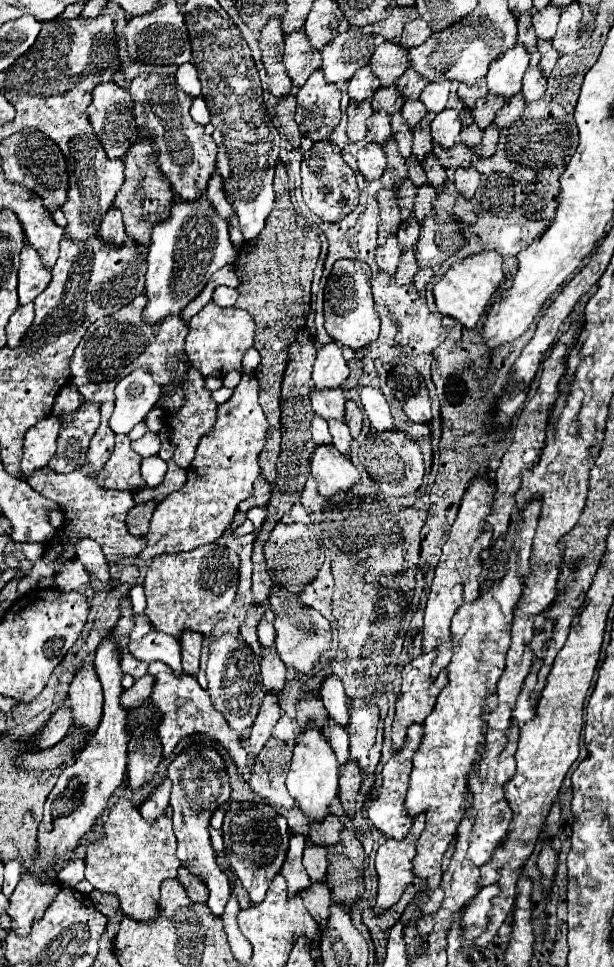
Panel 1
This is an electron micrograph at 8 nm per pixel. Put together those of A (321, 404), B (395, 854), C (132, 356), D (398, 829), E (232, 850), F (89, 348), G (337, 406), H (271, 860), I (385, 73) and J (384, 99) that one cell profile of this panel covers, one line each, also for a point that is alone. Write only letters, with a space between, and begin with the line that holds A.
A G
B
C F
D
E H
I
J

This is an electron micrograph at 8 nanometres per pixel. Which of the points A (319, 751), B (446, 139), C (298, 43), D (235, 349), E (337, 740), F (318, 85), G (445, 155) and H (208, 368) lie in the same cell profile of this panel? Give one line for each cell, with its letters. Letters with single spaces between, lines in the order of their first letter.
A
B
C
D H
E
F
G

